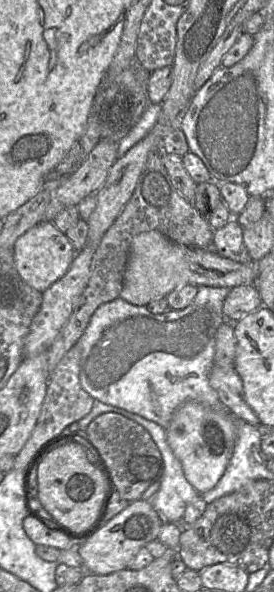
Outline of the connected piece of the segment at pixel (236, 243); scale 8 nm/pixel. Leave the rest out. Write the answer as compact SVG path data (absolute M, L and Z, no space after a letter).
M231 219L225 226L216 230L213 234L212 248L224 258L231 259L241 264L253 262L243 242L243 227Z

